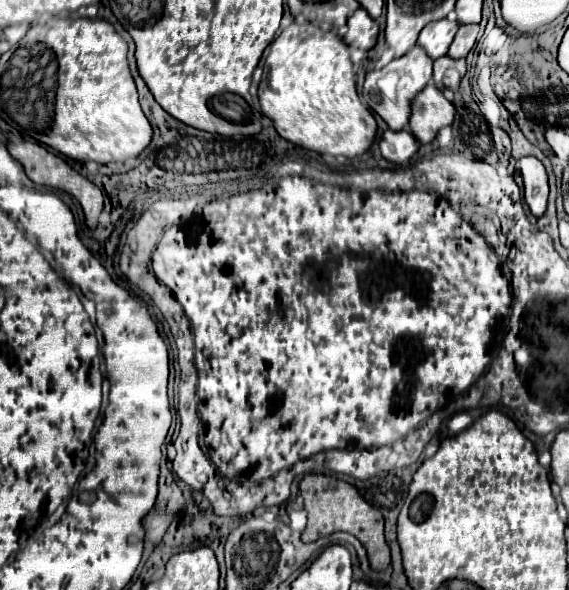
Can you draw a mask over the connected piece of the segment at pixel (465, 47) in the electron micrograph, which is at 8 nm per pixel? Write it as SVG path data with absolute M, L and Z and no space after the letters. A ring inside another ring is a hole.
M460 25L456 37L454 37L452 45L450 45L448 57L464 59L470 53L470 49L474 47L476 37L478 37L478 25Z

